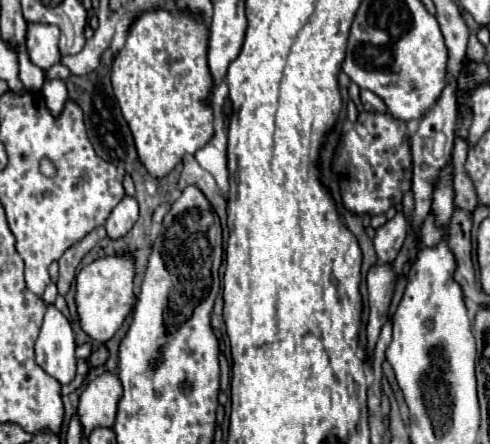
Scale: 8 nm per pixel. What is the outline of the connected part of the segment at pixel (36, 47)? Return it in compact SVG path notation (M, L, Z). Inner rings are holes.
M29 25L27 33L27 45L29 45L29 57L31 61L47 71L55 63L61 61L59 49L59 29L53 25Z

